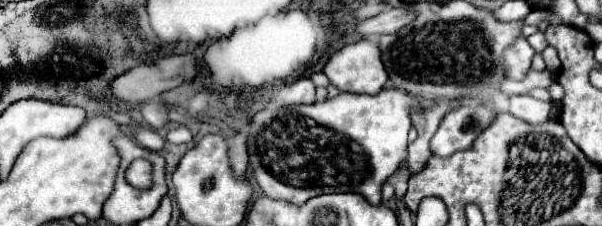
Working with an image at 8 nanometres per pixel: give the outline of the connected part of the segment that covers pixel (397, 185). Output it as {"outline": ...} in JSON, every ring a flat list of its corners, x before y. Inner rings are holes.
{"outline":[[404,163,390,179,388,179,388,183,392,183,394,185,394,189,396,189,396,193,394,193,394,199,396,201,400,201,400,199,404,199,404,193,406,193,406,189,408,189,408,165]]}

